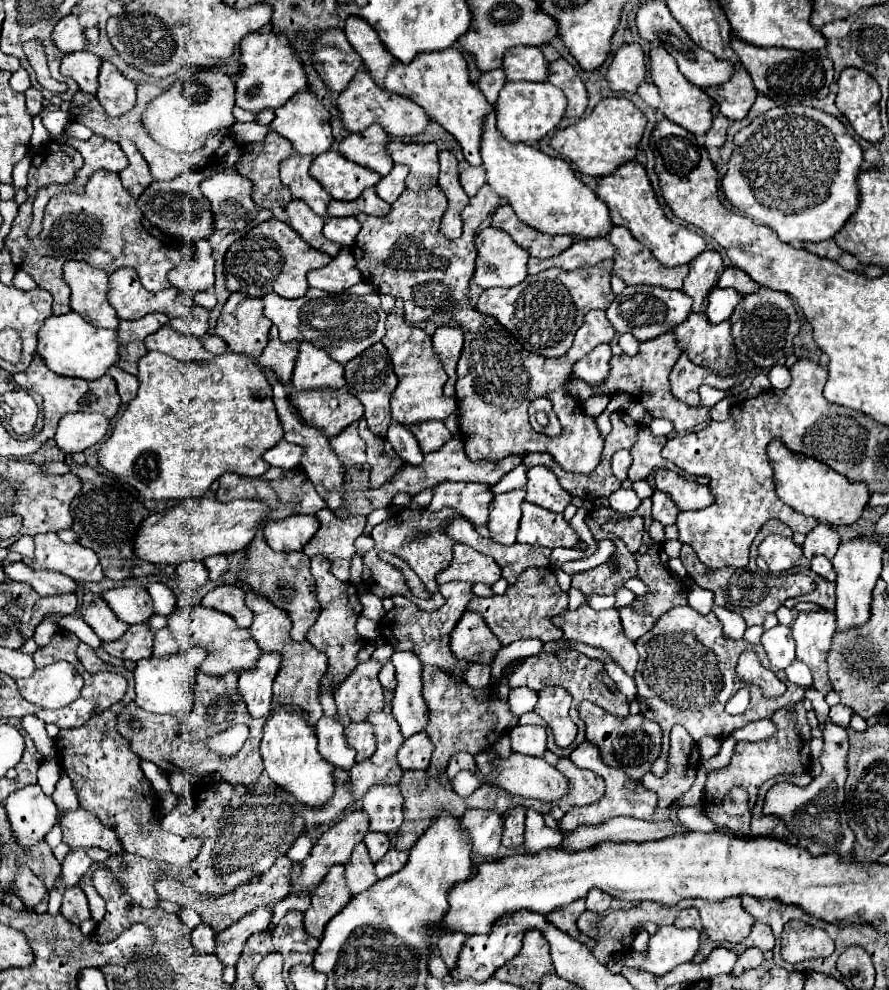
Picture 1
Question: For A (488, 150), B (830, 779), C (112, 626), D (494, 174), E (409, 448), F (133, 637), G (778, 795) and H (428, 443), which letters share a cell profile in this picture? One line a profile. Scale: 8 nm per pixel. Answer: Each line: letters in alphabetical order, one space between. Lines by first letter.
A D
B G
C
E
F
H

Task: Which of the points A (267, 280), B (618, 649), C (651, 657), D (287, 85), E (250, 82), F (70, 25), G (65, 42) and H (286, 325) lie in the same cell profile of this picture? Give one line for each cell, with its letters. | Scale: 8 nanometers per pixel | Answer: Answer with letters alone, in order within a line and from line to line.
A
B
C
D E
F G
H

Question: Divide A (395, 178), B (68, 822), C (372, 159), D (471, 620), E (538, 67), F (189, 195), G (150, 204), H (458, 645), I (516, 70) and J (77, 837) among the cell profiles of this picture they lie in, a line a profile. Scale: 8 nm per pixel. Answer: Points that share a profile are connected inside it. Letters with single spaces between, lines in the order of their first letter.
A
B J
C
D H
E I
F G

